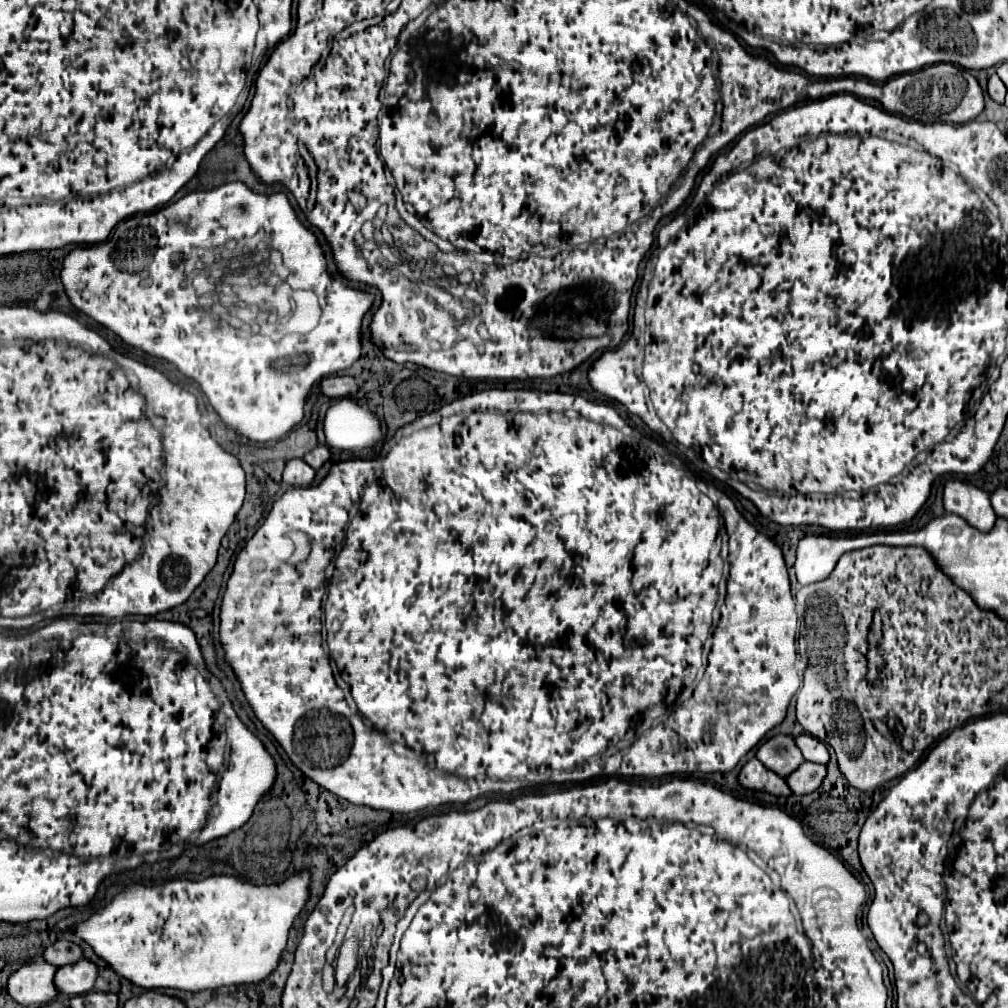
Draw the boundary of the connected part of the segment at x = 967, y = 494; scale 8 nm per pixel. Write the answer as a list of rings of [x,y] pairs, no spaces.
[[[949,479],[945,483],[943,504],[947,512],[959,514],[971,526],[987,532],[993,528],[997,514],[991,508],[989,494],[973,484],[959,479]]]

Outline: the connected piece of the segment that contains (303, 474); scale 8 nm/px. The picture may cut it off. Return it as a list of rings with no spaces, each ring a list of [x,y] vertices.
[[[289,460],[283,470],[283,480],[289,486],[309,486],[315,478],[315,470],[303,460]]]

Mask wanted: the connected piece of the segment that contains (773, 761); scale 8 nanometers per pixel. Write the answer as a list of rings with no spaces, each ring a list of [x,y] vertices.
[[[779,734],[773,736],[771,740],[763,742],[757,750],[757,758],[761,760],[761,764],[769,770],[773,770],[779,776],[789,776],[789,772],[797,770],[799,764],[803,762],[803,756],[799,752],[799,748],[795,746],[791,736]]]

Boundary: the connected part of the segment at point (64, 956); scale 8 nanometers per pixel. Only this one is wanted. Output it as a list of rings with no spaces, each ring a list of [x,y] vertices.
[[[57,940],[55,944],[49,944],[43,952],[43,958],[53,964],[53,966],[65,966],[65,964],[71,964],[71,962],[77,962],[81,956],[81,948],[73,942],[67,942],[67,940]]]

